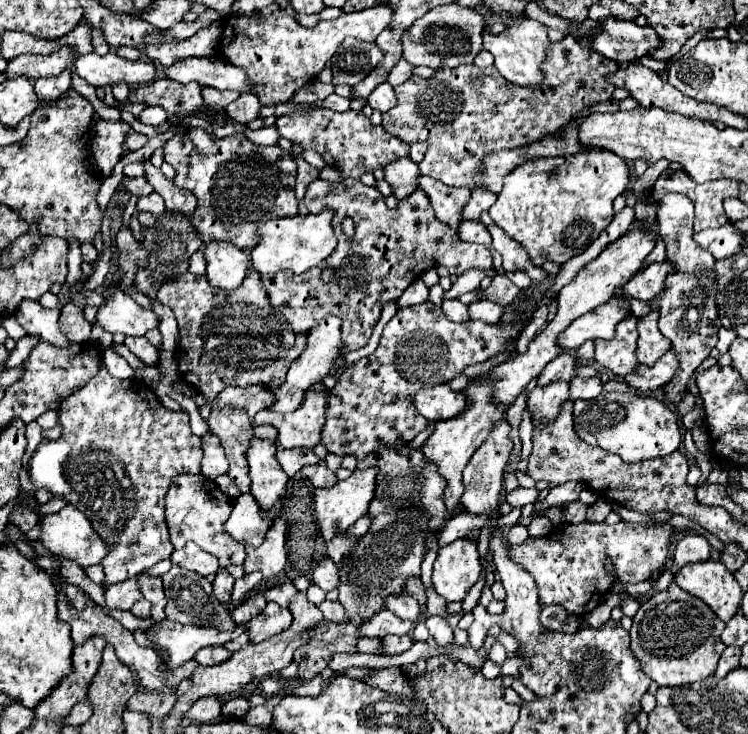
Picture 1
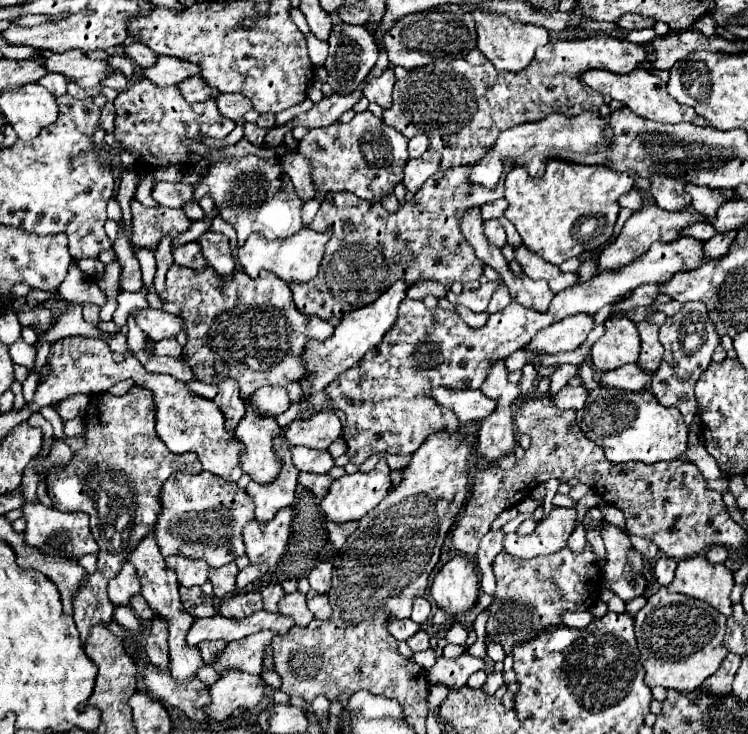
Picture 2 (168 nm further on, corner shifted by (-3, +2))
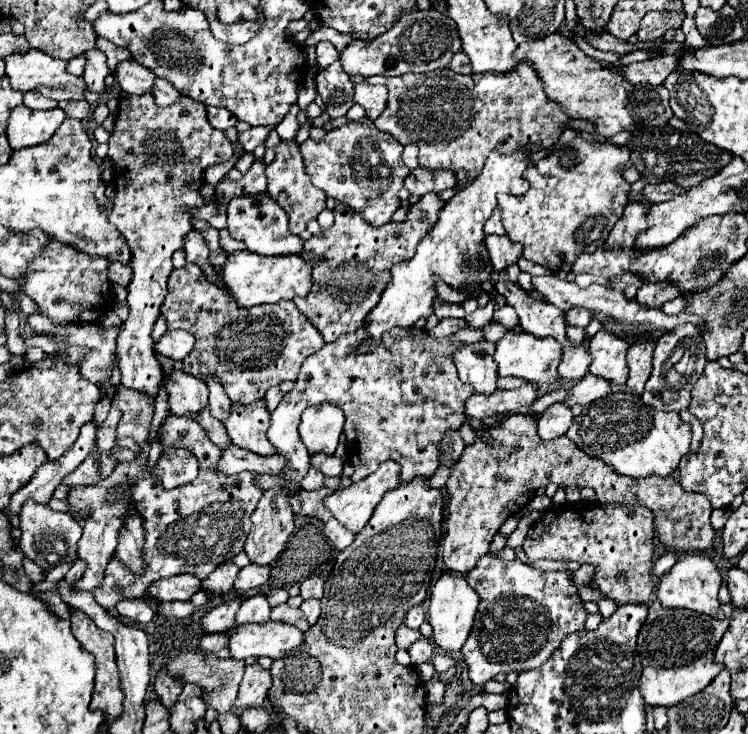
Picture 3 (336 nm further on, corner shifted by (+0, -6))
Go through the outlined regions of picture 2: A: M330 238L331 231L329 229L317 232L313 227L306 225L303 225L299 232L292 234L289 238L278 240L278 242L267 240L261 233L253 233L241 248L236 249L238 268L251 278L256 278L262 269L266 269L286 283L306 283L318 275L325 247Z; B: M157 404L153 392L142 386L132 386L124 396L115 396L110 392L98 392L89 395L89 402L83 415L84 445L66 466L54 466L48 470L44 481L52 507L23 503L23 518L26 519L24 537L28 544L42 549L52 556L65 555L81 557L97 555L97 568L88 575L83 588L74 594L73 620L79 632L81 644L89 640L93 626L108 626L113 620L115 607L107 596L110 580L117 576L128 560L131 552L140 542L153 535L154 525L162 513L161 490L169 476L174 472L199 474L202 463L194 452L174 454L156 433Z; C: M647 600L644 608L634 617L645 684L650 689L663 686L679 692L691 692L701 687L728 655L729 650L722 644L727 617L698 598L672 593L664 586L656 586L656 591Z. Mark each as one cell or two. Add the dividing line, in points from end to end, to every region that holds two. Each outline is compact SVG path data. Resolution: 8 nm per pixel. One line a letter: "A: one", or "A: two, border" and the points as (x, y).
A: one
B: two, border (52, 507), (63, 511), (80, 510), (87, 515), (89, 530), (98, 547), (97, 555)
C: one

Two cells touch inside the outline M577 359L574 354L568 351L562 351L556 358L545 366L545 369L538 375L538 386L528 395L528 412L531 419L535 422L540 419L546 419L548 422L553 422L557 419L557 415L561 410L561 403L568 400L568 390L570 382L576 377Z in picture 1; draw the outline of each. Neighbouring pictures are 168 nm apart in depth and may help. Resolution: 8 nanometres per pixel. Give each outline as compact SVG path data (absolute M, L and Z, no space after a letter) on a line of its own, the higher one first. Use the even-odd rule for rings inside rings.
M562 351L556 358L545 366L545 369L538 375L538 385L548 386L551 382L565 381L572 382L576 377L577 359L574 354Z
M565 381L551 382L548 386L540 386L528 395L528 412L535 422L546 419L553 422L561 410L561 403L568 400L570 383Z

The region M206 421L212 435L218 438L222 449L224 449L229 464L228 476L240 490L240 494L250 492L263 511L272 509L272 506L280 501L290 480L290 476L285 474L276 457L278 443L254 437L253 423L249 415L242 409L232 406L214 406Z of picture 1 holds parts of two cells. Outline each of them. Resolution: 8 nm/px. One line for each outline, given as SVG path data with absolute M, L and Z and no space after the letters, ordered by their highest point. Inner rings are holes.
M232 406L211 409L209 419L206 420L224 449L229 464L228 476L240 490L240 494L250 492L250 478L246 452L254 438L252 421L242 409Z
M254 437L250 443L249 450L246 452L250 493L253 494L255 501L261 506L263 511L269 511L272 506L276 505L277 501L280 501L281 495L286 491L286 486L290 480L290 476L285 474L277 460L278 447L279 445L276 442Z

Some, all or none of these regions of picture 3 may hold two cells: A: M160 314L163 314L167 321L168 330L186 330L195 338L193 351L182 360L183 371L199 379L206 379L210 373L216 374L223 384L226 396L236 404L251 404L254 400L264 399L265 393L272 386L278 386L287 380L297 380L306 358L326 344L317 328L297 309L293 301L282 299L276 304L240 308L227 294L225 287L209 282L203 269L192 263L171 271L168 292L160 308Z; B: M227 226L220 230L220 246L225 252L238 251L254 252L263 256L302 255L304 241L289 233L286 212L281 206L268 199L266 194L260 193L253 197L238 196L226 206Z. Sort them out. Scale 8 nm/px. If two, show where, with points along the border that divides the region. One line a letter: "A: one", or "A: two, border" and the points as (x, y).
A: one
B: two, border (226, 226), (229, 234), (235, 239), (240, 240), (245, 245), (246, 250)

